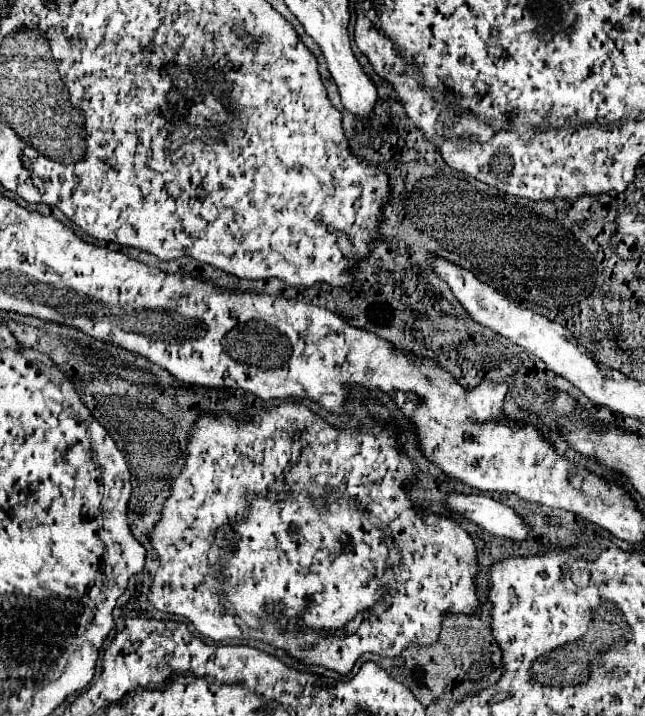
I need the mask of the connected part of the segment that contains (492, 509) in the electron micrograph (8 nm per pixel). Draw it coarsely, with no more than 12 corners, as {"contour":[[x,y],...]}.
{"contour":[[450,493],[446,505],[492,535],[522,541],[528,527],[492,497]]}

